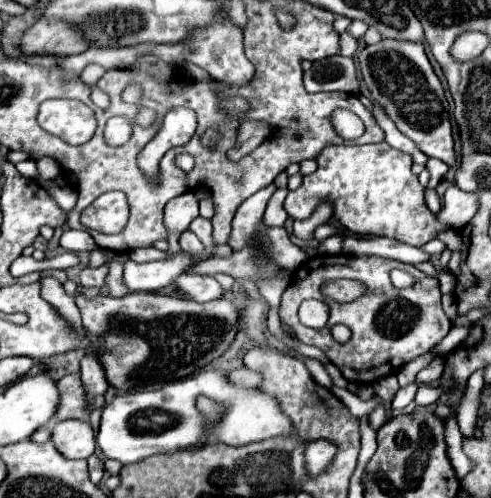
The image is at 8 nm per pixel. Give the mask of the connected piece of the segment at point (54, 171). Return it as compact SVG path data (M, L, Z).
M49 156L36 162L38 164L38 176L40 180L54 180L61 171L60 165Z

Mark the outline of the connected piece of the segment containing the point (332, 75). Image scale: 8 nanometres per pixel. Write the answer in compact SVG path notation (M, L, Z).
M330 56L316 62L304 72L304 88L308 92L350 92L358 94L360 84L356 78L354 60L346 56Z

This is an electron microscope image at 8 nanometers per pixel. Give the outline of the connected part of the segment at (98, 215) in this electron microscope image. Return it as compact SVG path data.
M106 192L104 202L94 202L82 212L80 222L90 228L98 230L102 234L118 234L124 230L130 216L128 198L124 192Z

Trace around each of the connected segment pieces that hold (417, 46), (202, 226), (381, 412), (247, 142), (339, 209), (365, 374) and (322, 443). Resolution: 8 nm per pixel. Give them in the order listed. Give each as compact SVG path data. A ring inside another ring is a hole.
M384 38L378 44L366 46L360 56L362 78L372 98L386 110L396 128L418 144L418 148L432 158L454 166L454 138L448 114L448 100L442 84L434 74L422 42Z
M198 216L198 218L194 218L194 220L192 220L190 228L192 228L192 230L196 228L196 234L198 234L200 242L206 246L208 256L212 256L214 242L212 242L212 224L210 224L210 220L204 220L204 218L200 218L200 216Z
M382 406L376 408L376 410L368 416L368 422L370 422L370 428L372 428L372 430L380 430L380 428L386 424L386 420L388 420L388 418L386 418L386 411Z
M244 120L240 126L236 146L228 150L226 156L230 160L240 160L242 156L248 155L254 148L257 148L269 132L268 125L263 122Z
M386 142L366 146L326 146L316 162L322 166L314 174L304 176L302 186L289 191L284 201L288 216L294 220L308 218L318 202L328 200L334 204L334 218L352 234L381 236L410 246L424 246L450 228L424 204L424 188L410 170L412 158L390 148Z
M318 254L310 260L306 260L294 274L292 284L284 290L282 302L280 302L280 322L302 342L302 344L312 344L318 346L326 358L342 372L342 376L348 382L362 382L370 384L380 378L396 374L396 370L414 360L416 356L428 352L434 348L450 330L450 320L446 318L442 304L440 304L440 290L438 290L438 280L426 276L412 264L404 264L398 260L390 258L380 258L380 256L326 256ZM392 268L400 268L410 272L416 278L416 284L406 290L396 290L388 274ZM330 278L348 278L356 280L366 286L364 296L356 298L354 302L348 304L338 304L338 302L326 302L330 306L330 318L328 324L320 330L308 328L300 324L298 320L298 306L302 300L316 298L324 300L320 294L320 286L324 280ZM334 324L344 324L350 328L352 338L346 344L338 344L330 336L330 328Z
M316 440L310 442L306 448L306 462L308 462L308 472L310 476L320 474L334 458L336 454L336 446L326 442L326 440Z

